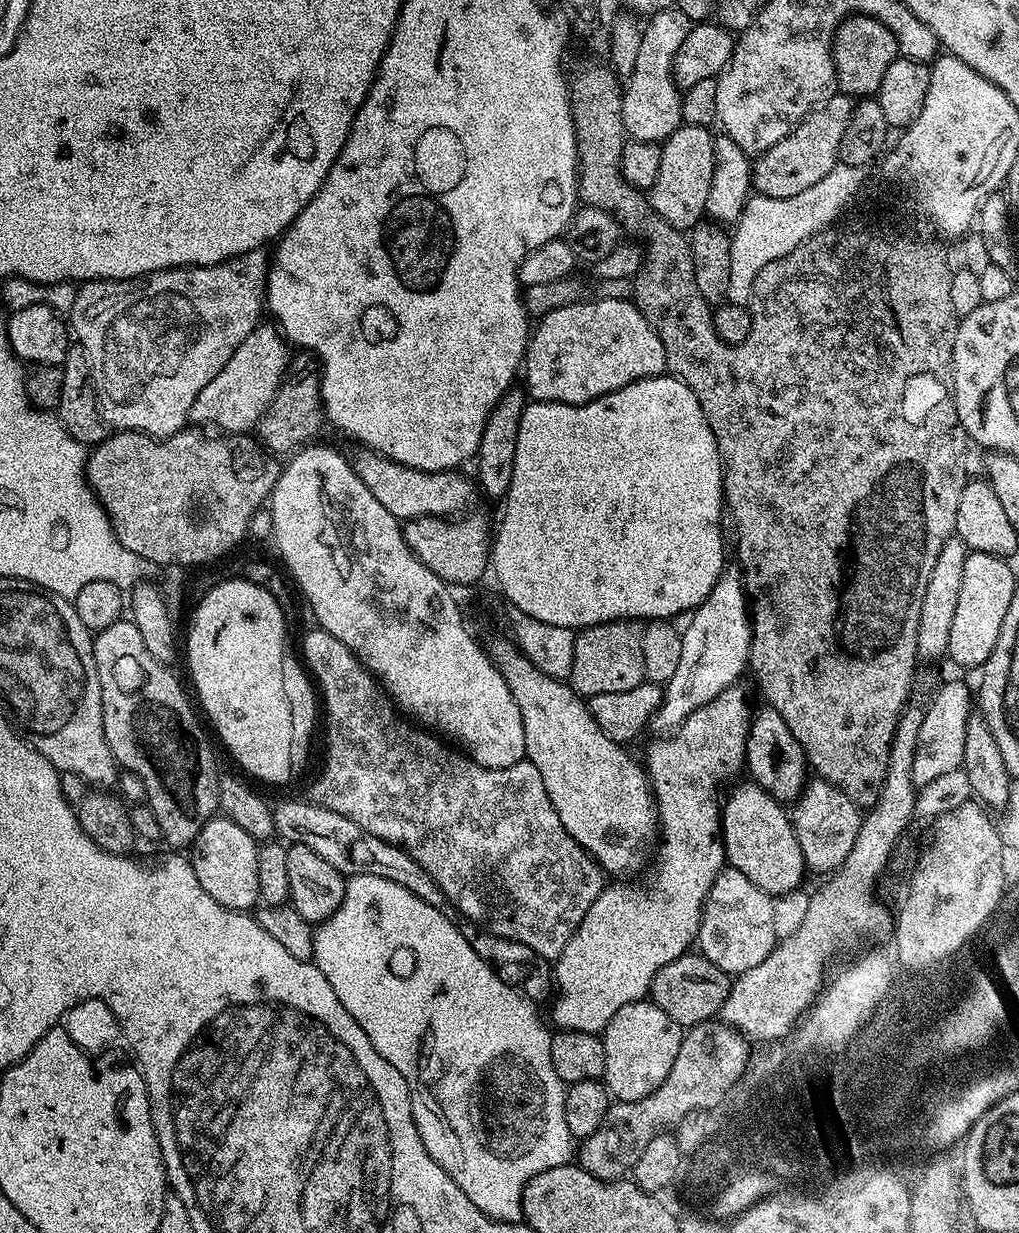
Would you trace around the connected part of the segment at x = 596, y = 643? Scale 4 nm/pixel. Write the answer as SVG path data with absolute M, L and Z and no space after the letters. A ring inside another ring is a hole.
M611 620L608 624L593 624L576 632L574 662L570 686L581 698L598 694L618 694L622 690L634 690L645 683L642 662L643 627L635 620Z

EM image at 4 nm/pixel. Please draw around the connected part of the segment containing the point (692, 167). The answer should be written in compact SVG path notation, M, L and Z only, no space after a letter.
M681 123L674 134L670 134L663 141L660 148L660 165L658 166L658 178L650 190L650 203L652 208L670 226L681 230L691 230L701 223L705 215L706 194L710 194L710 178L714 174L714 136L708 128Z

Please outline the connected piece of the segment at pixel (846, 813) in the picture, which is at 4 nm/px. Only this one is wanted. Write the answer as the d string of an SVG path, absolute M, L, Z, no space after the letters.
M812 778L805 784L800 799L795 801L790 819L792 827L796 829L798 846L802 846L802 858L807 871L832 874L844 865L850 850L854 850L854 838L858 838L862 812L835 784Z

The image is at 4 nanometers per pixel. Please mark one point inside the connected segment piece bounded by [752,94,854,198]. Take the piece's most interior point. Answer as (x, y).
(805, 156)

